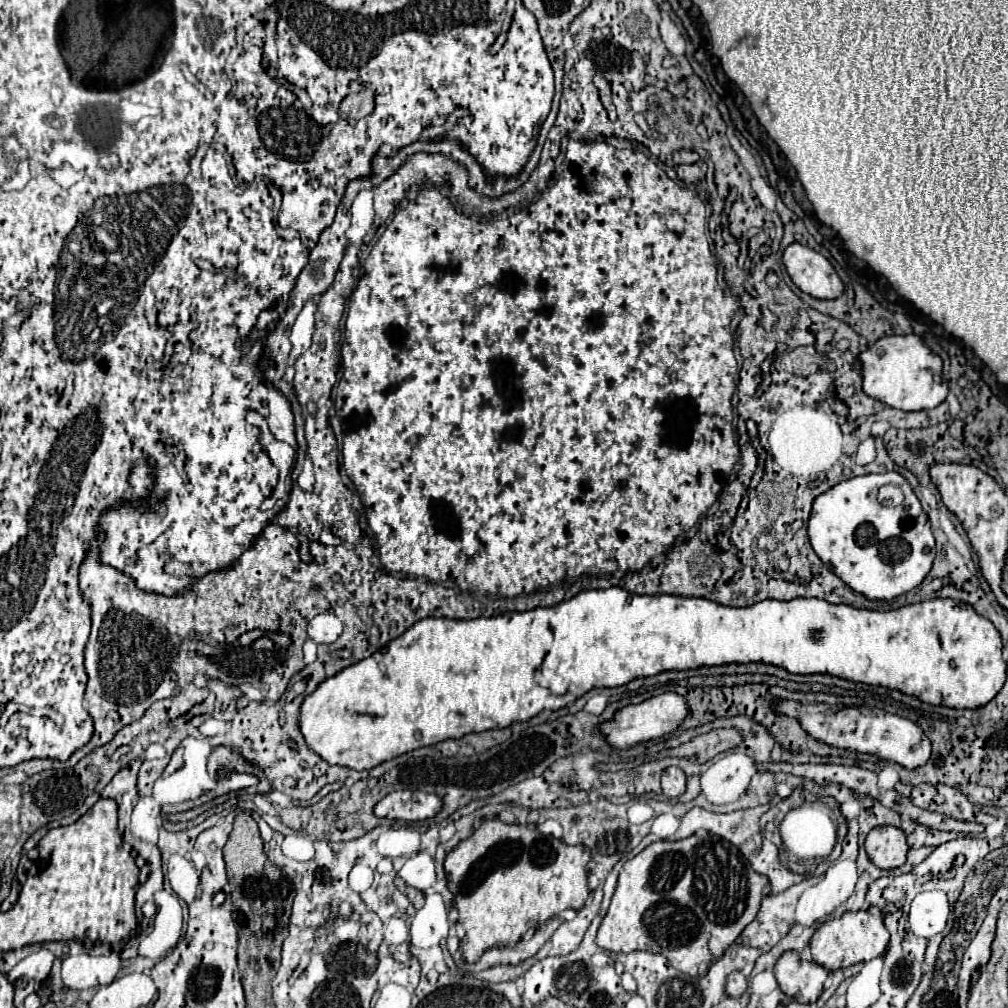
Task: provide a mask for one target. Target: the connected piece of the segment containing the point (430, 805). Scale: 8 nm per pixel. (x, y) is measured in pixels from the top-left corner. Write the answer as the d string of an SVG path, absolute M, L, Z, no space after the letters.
M393 791L375 805L375 815L399 821L423 821L439 813L441 799L423 791Z

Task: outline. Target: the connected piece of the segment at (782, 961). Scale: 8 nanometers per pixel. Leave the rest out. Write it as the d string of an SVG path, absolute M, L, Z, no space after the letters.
M787 951L775 963L779 989L801 1003L813 1003L823 993L829 971L813 961L801 961L795 951Z

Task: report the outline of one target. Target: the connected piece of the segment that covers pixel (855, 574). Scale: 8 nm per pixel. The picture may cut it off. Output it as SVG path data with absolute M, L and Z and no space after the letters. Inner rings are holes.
M879 473L879 475L861 475L851 477L847 481L841 481L833 485L829 491L821 493L813 501L811 517L807 523L809 539L813 545L813 551L819 555L819 559L831 567L831 571L847 583L853 591L869 597L869 599L895 599L911 589L915 589L925 575L929 573L933 559L935 559L935 539L931 533L931 525L927 519L927 513L921 509L919 499L915 497L909 483L899 473ZM881 485L897 485L905 499L897 507L885 507L877 501L877 493Z

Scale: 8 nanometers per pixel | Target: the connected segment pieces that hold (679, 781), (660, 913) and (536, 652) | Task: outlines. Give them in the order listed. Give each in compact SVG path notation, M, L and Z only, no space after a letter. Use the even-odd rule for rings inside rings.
M669 767L663 771L661 775L661 789L663 795L673 799L673 797L681 797L685 793L685 773L679 767Z
M691 835L687 839L679 839L679 841L657 841L657 843L651 843L647 849L643 849L639 855L635 855L633 859L629 859L621 871L619 871L619 881L617 881L617 889L613 893L613 899L611 899L611 905L609 905L609 911L607 915L603 917L601 921L601 927L597 931L597 937L595 937L595 943L601 947L601 949L607 949L607 951L615 951L615 953L631 953L631 951L651 951L651 953L659 953L663 955L675 969L691 975L691 977L697 977L701 969L707 969L715 959L719 959L723 955L723 951L741 935L741 931L755 919L757 911L759 911L759 905L761 905L761 899L763 899L763 893L765 893L765 887L767 887L769 879L765 875L759 875L753 871L753 867L749 865L749 861L739 853L739 849L735 845L731 845L729 841L717 837L717 835Z
M609 587L609 589L589 589L577 593L573 599L563 601L555 607L547 609L531 609L531 611L505 611L501 615L493 617L477 617L477 619L447 619L447 617L425 617L417 621L413 627L409 627L401 637L387 643L383 649L373 653L371 657L345 667L337 675L325 679L311 695L305 697L301 705L301 717L299 717L299 729L305 737L307 747L317 753L323 761L329 765L343 765L349 769L373 769L385 761L391 761L407 751L435 745L445 739L459 739L467 733L479 733L489 729L503 729L509 727L515 721L529 721L531 717L539 715L541 711L557 711L593 687L619 687L639 677L651 677L661 671L671 669L697 669L703 665L723 665L723 663L771 663L787 669L789 673L799 675L811 675L811 673L827 673L849 681L869 683L869 685L881 685L889 689L903 691L905 695L917 697L923 703L929 705L943 705L953 709L975 709L987 705L1003 687L1005 683L1005 659L1003 659L1003 645L999 631L995 625L975 613L975 609L967 603L955 601L955 599L931 599L915 605L903 605L893 611L869 611L869 609L857 609L845 603L829 603L823 599L791 599L791 601L777 601L777 599L765 599L751 607L725 607L721 603L703 599L703 597L681 597L681 595L631 595L623 587ZM821 633L821 643L817 643L815 635Z

